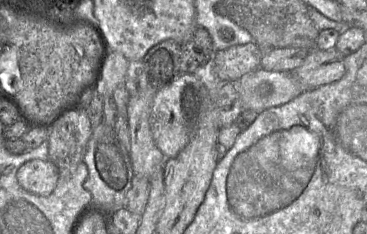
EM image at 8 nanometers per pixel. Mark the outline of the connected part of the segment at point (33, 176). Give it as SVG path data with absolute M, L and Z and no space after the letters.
M34 159L18 169L16 178L19 185L27 192L45 197L55 189L59 171L50 160Z

